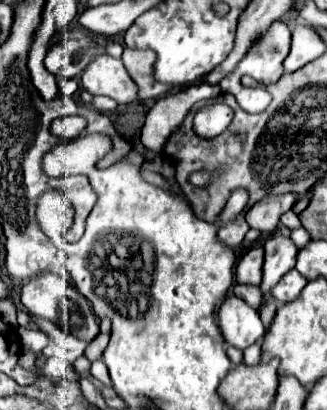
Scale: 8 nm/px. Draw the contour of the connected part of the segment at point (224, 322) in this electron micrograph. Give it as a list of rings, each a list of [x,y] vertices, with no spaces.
[[[234,294],[226,296],[218,308],[218,326],[228,344],[244,350],[264,336],[264,326],[256,310]]]

